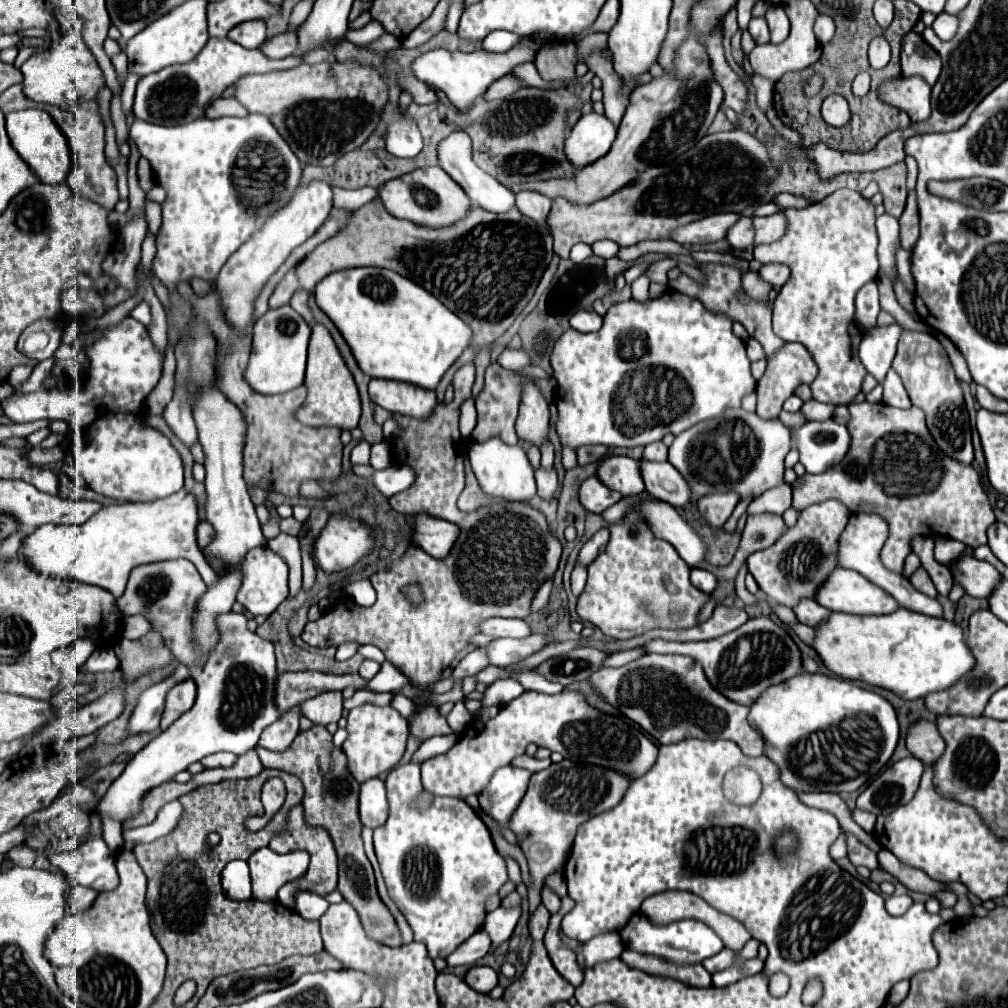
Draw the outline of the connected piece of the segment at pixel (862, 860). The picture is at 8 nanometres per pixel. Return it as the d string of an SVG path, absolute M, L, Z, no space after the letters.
M843 830L843 834L847 836L847 852L849 852L849 860L853 866L865 866L869 870L879 868L877 854L871 848L867 848L863 842L859 842L855 834L845 832L845 830Z

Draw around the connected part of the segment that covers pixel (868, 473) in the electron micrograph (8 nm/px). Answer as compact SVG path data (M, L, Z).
M849 404L851 420L847 424L851 434L851 448L841 464L835 468L823 472L823 474L805 474L805 484L797 490L793 490L793 508L805 510L811 504L823 502L823 500L839 500L845 504L853 514L855 512L867 512L883 516L889 524L889 538L885 540L885 546L881 550L881 562L891 572L901 574L903 562L907 554L911 552L911 540L915 536L947 536L953 540L959 540L971 548L977 548L981 544L987 544L987 528L995 522L993 508L989 504L987 494L983 492L979 472L973 466L959 464L957 460L951 460L937 448L933 436L929 434L925 426L925 414L911 406L909 410L899 410L887 404Z

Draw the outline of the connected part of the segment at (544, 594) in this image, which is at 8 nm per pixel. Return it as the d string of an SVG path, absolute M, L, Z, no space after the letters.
M545 580L543 586L539 586L539 592L535 594L535 600L531 600L531 612L539 612L549 604L549 594L551 594L551 580Z

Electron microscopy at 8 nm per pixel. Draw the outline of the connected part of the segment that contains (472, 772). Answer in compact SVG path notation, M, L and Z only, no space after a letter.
M563 690L553 696L523 692L501 708L495 718L485 720L483 728L481 720L473 720L449 752L425 760L421 764L423 788L431 794L453 798L479 794L495 770L507 766L515 756L525 754L525 748L531 742L575 762L615 768L615 772L623 772L631 780L647 774L657 760L657 746L637 726L625 724L623 720L615 720L587 706L583 694L571 690Z

